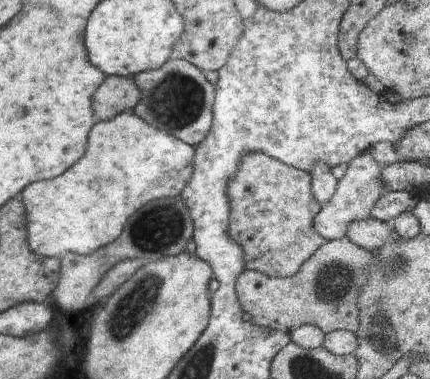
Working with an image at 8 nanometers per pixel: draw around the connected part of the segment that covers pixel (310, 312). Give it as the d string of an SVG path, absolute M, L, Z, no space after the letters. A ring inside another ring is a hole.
M347 236L339 240L328 240L302 263L292 277L271 278L259 271L245 269L236 280L236 295L243 311L252 315L252 322L272 332L291 334L302 324L312 324L325 334L346 330L356 335L361 323L357 299L362 287L367 283L366 269L372 255L373 252L354 245Z

